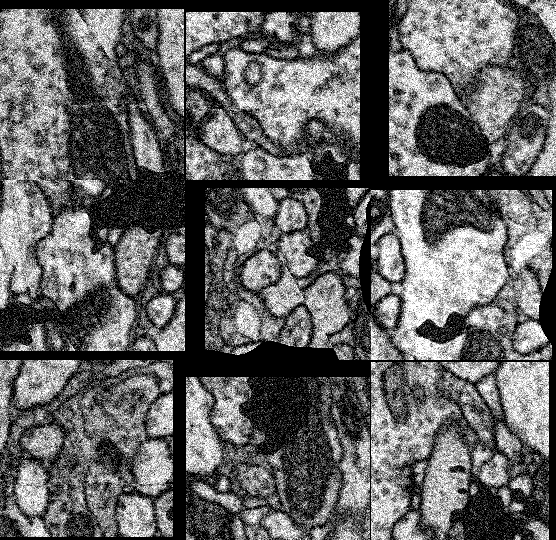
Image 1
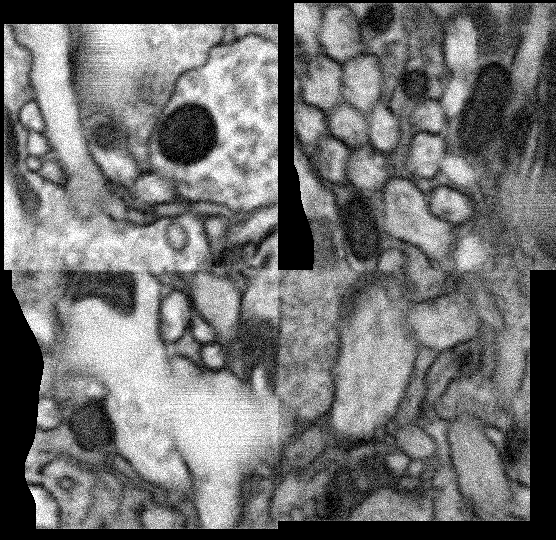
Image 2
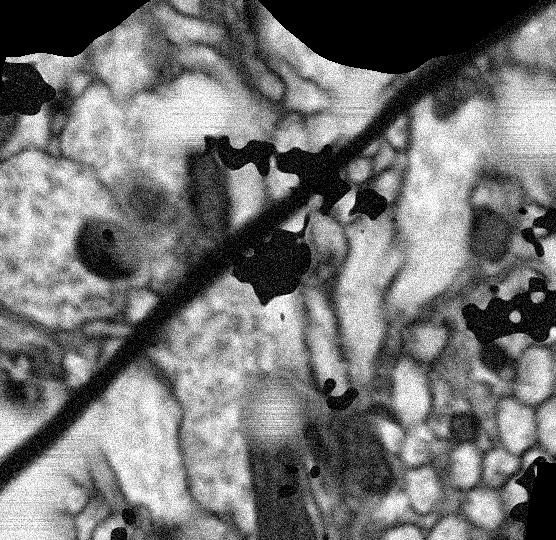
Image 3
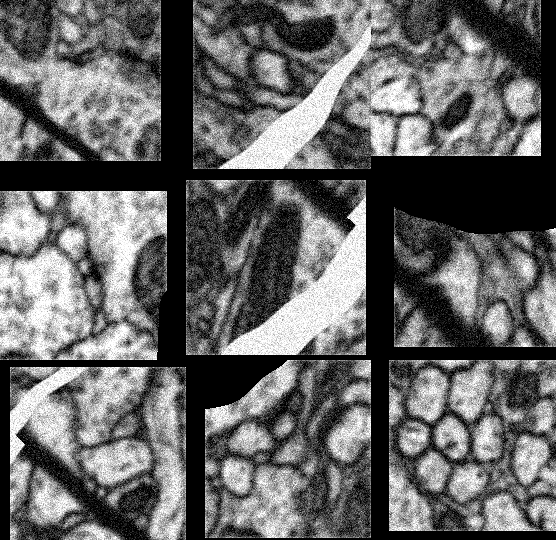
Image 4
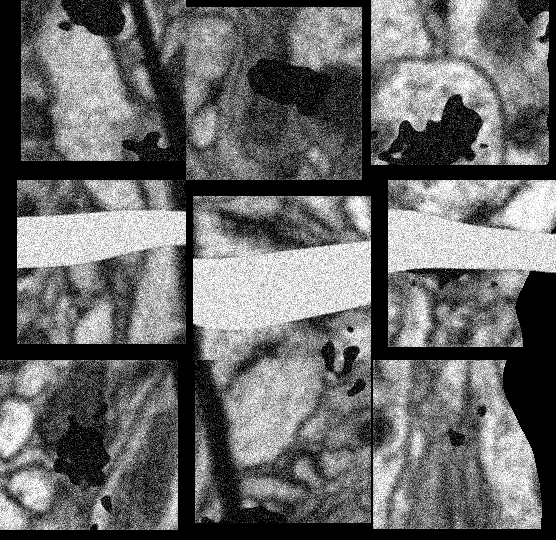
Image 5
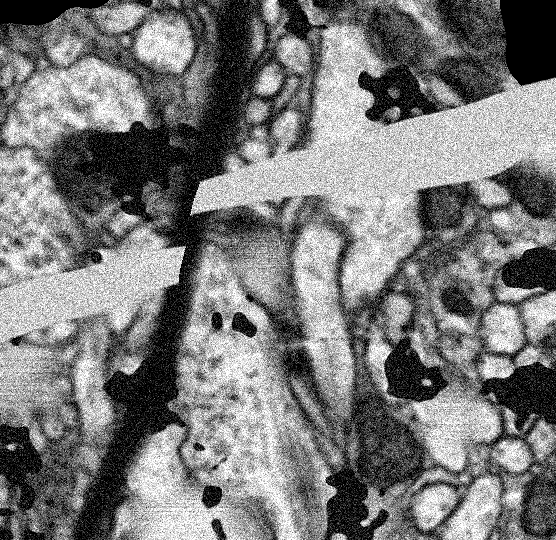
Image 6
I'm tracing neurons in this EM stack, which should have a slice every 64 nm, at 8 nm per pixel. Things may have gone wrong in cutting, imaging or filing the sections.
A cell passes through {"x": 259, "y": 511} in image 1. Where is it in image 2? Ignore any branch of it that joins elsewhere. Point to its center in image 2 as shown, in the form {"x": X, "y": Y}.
{"x": 317, "y": 487}

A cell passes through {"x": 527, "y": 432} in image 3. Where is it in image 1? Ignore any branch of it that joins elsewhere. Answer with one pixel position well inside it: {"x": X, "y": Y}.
{"x": 135, "y": 524}

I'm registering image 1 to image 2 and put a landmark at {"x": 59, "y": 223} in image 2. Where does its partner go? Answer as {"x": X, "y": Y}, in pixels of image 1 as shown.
{"x": 29, "y": 21}

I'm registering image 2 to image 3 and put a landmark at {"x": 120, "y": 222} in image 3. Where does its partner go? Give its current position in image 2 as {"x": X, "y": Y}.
{"x": 173, "y": 107}

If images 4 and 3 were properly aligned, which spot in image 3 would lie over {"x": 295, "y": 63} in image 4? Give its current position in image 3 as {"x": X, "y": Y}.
{"x": 117, "y": 292}

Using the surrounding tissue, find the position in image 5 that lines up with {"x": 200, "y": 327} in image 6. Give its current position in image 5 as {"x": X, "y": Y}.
{"x": 207, "y": 345}

